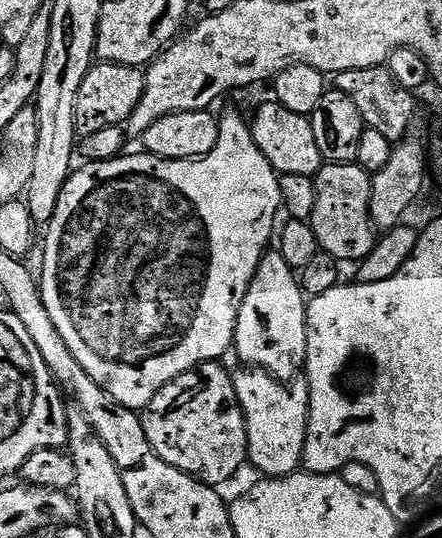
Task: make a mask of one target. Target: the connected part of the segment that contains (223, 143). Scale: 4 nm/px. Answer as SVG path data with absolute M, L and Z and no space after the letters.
M228 113L225 117L219 118L220 122L220 144L214 147L214 151L210 151L204 157L197 157L190 161L165 161L163 157L153 157L147 151L139 151L140 153L132 153L112 157L109 161L89 161L81 164L75 171L68 174L68 181L62 187L58 203L54 207L54 215L48 220L46 232L43 234L42 245L44 241L44 270L39 270L38 284L40 294L42 295L42 303L46 307L46 311L50 315L50 319L54 319L54 327L58 327L58 335L62 335L62 339L66 343L66 347L70 347L70 355L74 355L74 359L78 359L78 363L86 371L86 375L90 375L90 379L94 379L94 383L98 383L98 387L105 389L110 396L118 399L118 403L122 403L126 407L143 411L147 409L148 404L154 399L154 395L158 395L158 391L162 387L166 387L178 375L189 373L191 369L205 365L208 361L220 361L223 353L233 348L236 340L236 320L238 319L238 311L242 307L242 299L246 299L246 291L250 287L250 283L254 279L254 275L258 271L258 263L263 259L266 250L269 248L268 240L273 240L274 230L277 228L276 209L281 208L280 204L280 178L276 168L270 163L270 159L266 159L266 155L262 155L262 151L258 151L258 147L254 143L254 135L252 134L251 124L247 120L243 121L236 113Z

